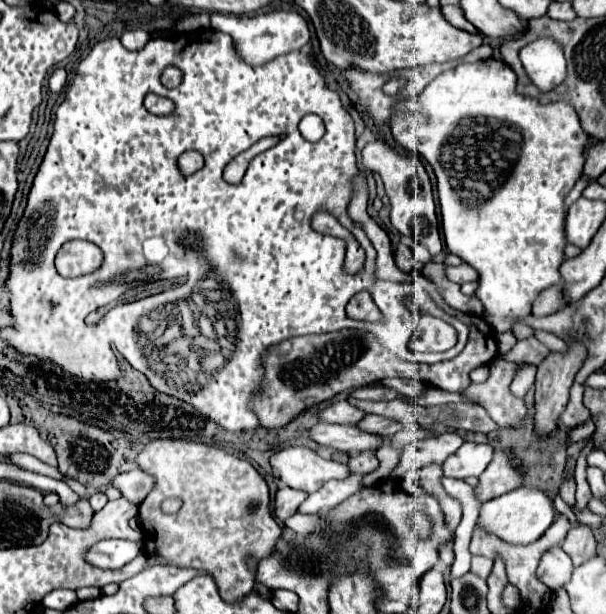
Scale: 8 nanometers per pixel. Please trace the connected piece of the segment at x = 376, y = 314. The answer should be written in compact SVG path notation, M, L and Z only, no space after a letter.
M360 291L356 293L348 307L346 307L346 313L350 319L358 319L358 321L370 321L370 323L376 323L376 321L382 321L382 313L380 309L376 307L376 303L372 301L370 293L368 291Z

